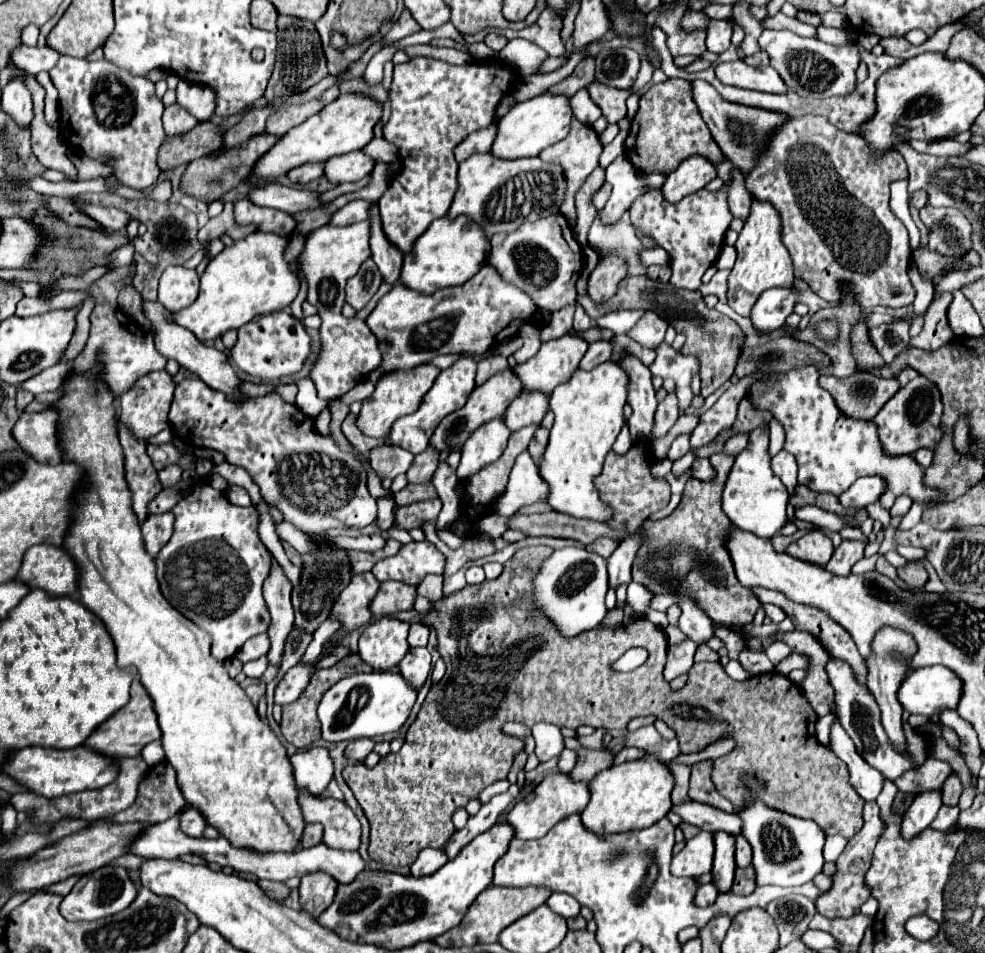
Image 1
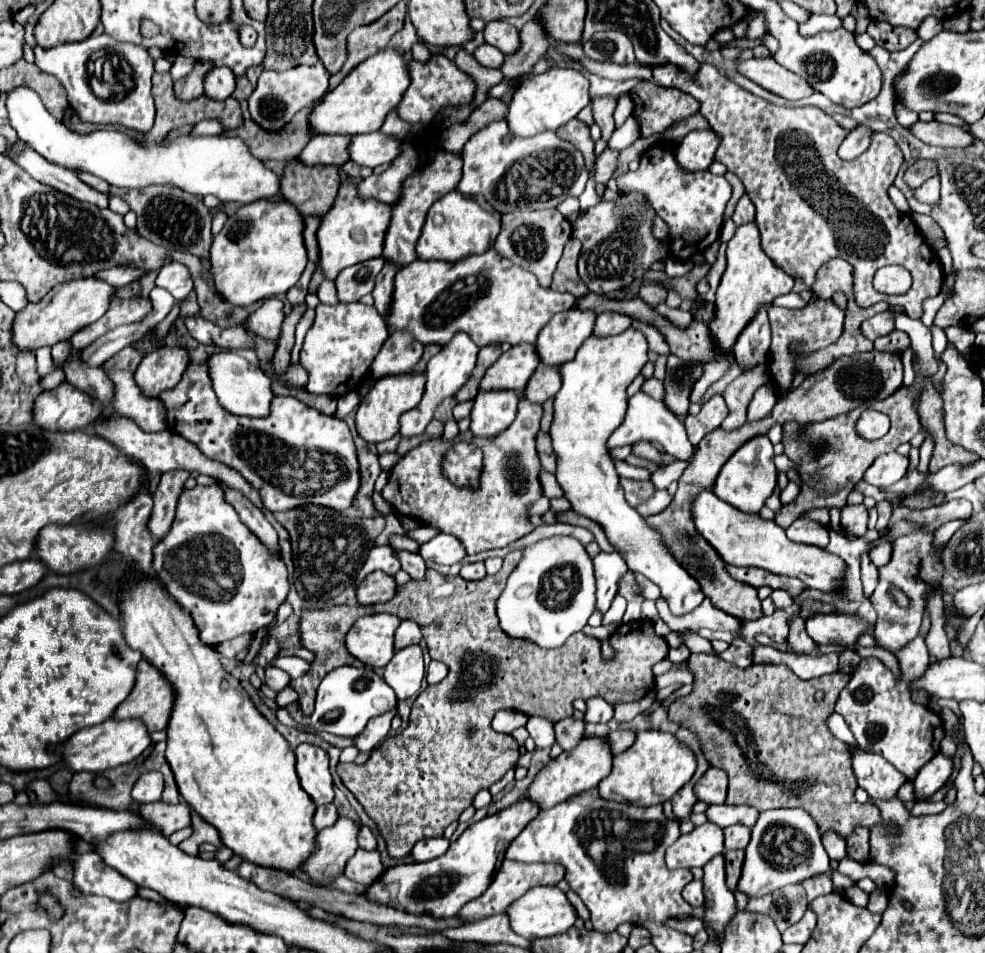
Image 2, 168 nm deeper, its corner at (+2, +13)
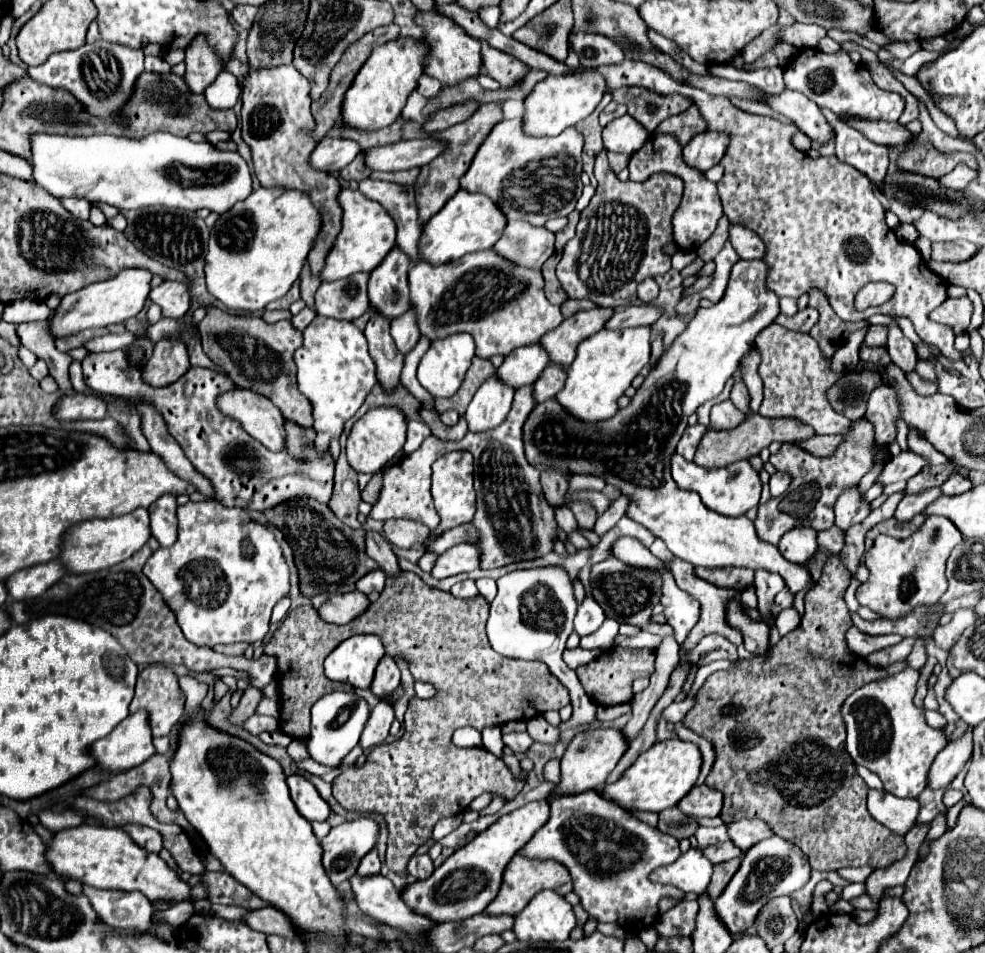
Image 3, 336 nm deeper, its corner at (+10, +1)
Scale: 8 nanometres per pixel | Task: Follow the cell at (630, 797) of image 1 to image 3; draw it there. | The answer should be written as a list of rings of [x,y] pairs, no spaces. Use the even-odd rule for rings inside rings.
[[[679,738],[655,742],[645,754],[637,756],[637,762],[633,762],[633,766],[629,766],[629,770],[625,770],[617,782],[603,786],[601,794],[625,810],[663,812],[665,808],[675,806],[695,786],[699,768],[701,752],[695,744]]]

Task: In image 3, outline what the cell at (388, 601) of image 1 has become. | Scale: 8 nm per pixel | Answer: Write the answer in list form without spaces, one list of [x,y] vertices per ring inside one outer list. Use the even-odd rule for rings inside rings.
[[[359,590],[347,592],[347,594],[337,594],[329,598],[321,608],[319,614],[325,622],[331,624],[347,624],[359,614],[363,614],[369,608],[369,598],[367,594],[361,594]]]

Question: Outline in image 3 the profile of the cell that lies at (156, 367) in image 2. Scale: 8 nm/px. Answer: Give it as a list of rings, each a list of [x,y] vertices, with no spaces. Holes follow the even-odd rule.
[[[161,340],[155,344],[153,356],[141,370],[141,378],[145,384],[159,388],[177,382],[189,370],[189,356],[181,342]]]

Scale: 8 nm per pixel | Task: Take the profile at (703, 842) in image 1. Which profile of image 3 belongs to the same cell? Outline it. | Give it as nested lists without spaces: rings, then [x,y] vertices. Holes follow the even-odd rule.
[[[689,848],[673,864],[661,866],[651,872],[651,880],[659,884],[673,884],[683,892],[695,892],[697,896],[707,890],[713,864],[705,858],[701,848]]]

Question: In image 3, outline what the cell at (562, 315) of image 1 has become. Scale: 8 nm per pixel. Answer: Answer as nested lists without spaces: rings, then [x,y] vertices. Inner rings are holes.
[[[483,250],[481,254],[469,254],[469,258],[459,258],[457,262],[449,262],[449,264],[445,264],[445,266],[431,266],[431,264],[427,264],[427,262],[417,262],[417,264],[409,270],[409,274],[411,274],[409,302],[411,302],[411,310],[417,314],[417,326],[419,326],[421,336],[427,336],[427,338],[433,342],[435,338],[447,338],[447,336],[451,336],[451,334],[469,332],[469,334],[473,336],[473,340],[475,340],[477,356],[479,356],[479,358],[491,358],[491,356],[495,356],[495,354],[507,356],[507,354],[509,354],[511,350],[515,350],[515,348],[521,348],[521,346],[529,346],[529,344],[539,342],[539,338],[541,338],[545,332],[553,330],[559,322],[563,322],[563,314],[561,314],[559,306],[553,306],[553,304],[545,298],[545,294],[543,294],[543,276],[541,276],[541,272],[527,270],[527,268],[519,268],[519,266],[507,262],[505,258],[497,256],[493,250]]]

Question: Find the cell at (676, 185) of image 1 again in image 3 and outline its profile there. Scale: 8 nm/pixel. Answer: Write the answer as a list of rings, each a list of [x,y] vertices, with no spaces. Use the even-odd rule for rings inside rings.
[[[701,132],[695,134],[683,148],[683,160],[687,166],[707,172],[711,166],[719,164],[729,144],[729,136],[723,132]]]

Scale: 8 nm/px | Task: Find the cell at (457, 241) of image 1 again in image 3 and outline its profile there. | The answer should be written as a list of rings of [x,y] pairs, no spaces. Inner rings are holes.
[[[459,190],[443,208],[437,212],[431,220],[429,226],[423,226],[421,238],[419,238],[419,254],[423,262],[429,262],[433,266],[441,266],[453,260],[459,260],[465,254],[471,252],[481,252],[489,250],[503,234],[507,220],[497,210],[497,206],[483,194],[471,194],[465,190]]]

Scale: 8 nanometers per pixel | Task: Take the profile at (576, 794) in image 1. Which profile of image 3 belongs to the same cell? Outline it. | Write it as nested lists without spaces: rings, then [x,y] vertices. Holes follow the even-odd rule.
[[[607,728],[607,730],[587,730],[587,732],[577,734],[563,754],[561,782],[551,790],[551,798],[553,798],[553,794],[581,794],[581,792],[605,786],[607,776],[613,772],[615,764],[619,762],[619,758],[623,756],[625,750],[627,750],[627,742],[625,742],[621,730]]]

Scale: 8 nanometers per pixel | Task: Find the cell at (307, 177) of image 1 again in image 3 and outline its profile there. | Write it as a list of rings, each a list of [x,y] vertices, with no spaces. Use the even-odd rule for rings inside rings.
[[[325,136],[315,150],[309,156],[309,166],[313,166],[315,170],[321,172],[339,172],[341,168],[345,168],[349,162],[353,162],[353,158],[361,152],[359,144],[353,140],[345,140],[345,138],[333,138],[333,136]]]

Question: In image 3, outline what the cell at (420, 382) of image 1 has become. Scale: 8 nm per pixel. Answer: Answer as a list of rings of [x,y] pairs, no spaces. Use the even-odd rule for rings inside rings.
[[[397,406],[371,408],[361,420],[353,424],[347,438],[347,460],[357,472],[379,472],[405,444],[407,416]]]

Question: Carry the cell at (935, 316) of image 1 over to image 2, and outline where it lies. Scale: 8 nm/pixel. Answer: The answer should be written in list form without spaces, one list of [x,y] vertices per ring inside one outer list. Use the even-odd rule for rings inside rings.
[[[893,330],[891,334],[887,334],[887,336],[883,336],[883,338],[877,338],[875,342],[875,348],[877,350],[883,350],[883,352],[891,352],[891,354],[903,354],[909,346],[909,338],[907,338],[907,334],[905,332],[901,332],[901,330]]]

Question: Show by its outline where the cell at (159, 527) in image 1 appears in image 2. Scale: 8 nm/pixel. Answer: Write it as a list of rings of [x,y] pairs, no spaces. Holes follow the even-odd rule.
[[[171,470],[171,474],[163,474],[159,480],[159,486],[153,494],[153,514],[149,520],[149,530],[153,530],[153,536],[157,540],[161,540],[167,534],[167,530],[175,520],[177,498],[183,492],[187,478],[189,478],[189,472]]]

